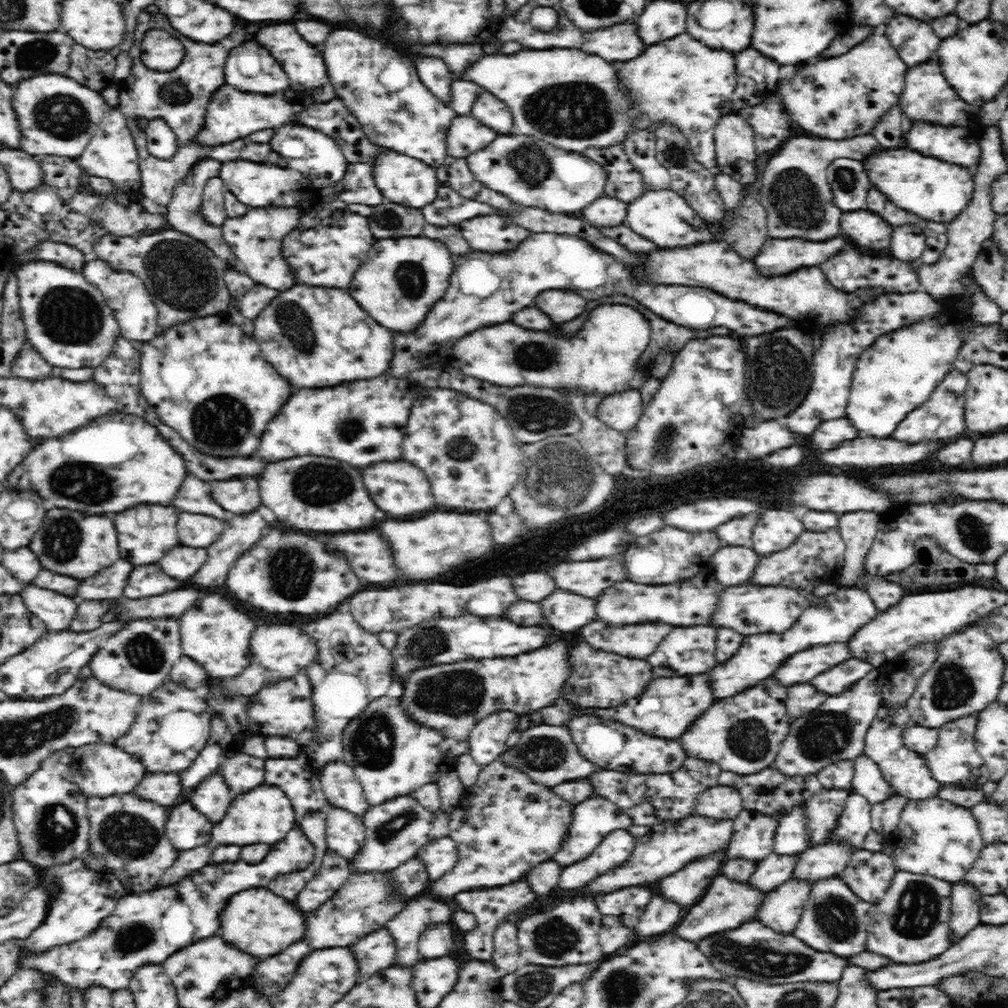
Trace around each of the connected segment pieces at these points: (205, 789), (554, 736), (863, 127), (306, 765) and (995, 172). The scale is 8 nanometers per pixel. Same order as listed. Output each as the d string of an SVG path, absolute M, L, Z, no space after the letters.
M216 774L216 776L208 778L208 782L200 784L192 792L192 798L190 798L194 808L200 810L202 814L206 814L212 824L218 824L226 816L232 800L234 798L230 798L230 790L228 790L228 786L224 786L224 780L220 774Z
M543 722L541 725L521 731L519 740L520 743L517 746L512 750L506 750L499 758L520 767L537 784L554 788L566 782L586 780L600 770L595 762L586 759L580 753L568 725L552 725Z
M883 32L875 33L858 46L853 46L850 52L838 56L818 58L814 64L799 64L793 69L788 68L789 75L784 72L780 80L773 87L770 95L776 97L781 103L781 108L787 113L789 122L795 130L804 130L816 138L828 140L846 140L862 134L870 134L876 124L886 116L894 104L898 104L900 96L906 86L906 72L909 66L900 58L896 47Z
M334 612L304 628L318 640L316 643L319 646L315 662L303 672L306 672L312 681L312 703L315 706L320 739L316 744L312 744L312 748L300 752L298 758L270 758L266 762L266 784L280 786L288 794L288 798L292 798L298 818L310 810L328 808L321 786L322 768L328 762L342 758L341 732L346 723L362 714L372 699L386 695L393 682L389 673L393 666L389 649L379 641L376 633L360 626L351 612Z
M988 126L986 136L982 138L984 142L980 142L980 150L982 156L980 158L980 166L974 172L974 194L968 206L947 223L948 246L944 250L944 254L940 256L940 260L934 266L920 266L918 275L922 280L922 285L926 287L926 292L934 299L943 300L945 298L960 298L964 291L962 278L968 274L974 261L978 258L982 243L992 237L994 232L994 224L999 214L992 210L990 204L992 202L992 182L997 176L1007 172L1006 159L1001 151L1000 133L996 126Z

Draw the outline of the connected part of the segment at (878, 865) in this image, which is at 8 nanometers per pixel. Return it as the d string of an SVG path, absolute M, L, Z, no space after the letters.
M860 849L853 854L839 878L856 896L874 905L884 898L895 872L888 855Z

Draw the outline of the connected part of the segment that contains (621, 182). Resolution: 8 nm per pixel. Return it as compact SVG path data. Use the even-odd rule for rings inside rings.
M623 145L608 148L591 147L586 149L584 154L600 162L610 174L610 182L606 186L608 196L632 202L646 190L644 175L632 165Z

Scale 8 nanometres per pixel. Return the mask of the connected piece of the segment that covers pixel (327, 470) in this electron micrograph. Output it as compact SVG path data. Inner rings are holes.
M306 455L271 462L258 484L262 504L272 508L278 520L298 530L344 532L376 522L378 506L364 486L362 472L335 458Z

